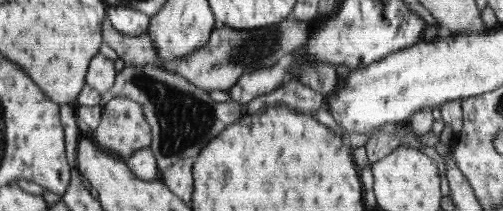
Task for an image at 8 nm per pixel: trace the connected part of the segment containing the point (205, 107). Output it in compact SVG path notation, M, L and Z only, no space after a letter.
M152 64L125 65L117 73L113 86L102 93L101 105L117 97L133 100L143 108L143 116L152 130L149 147L161 172L182 158L195 158L212 138L239 120L241 112L246 111L243 103L215 102L208 91Z

